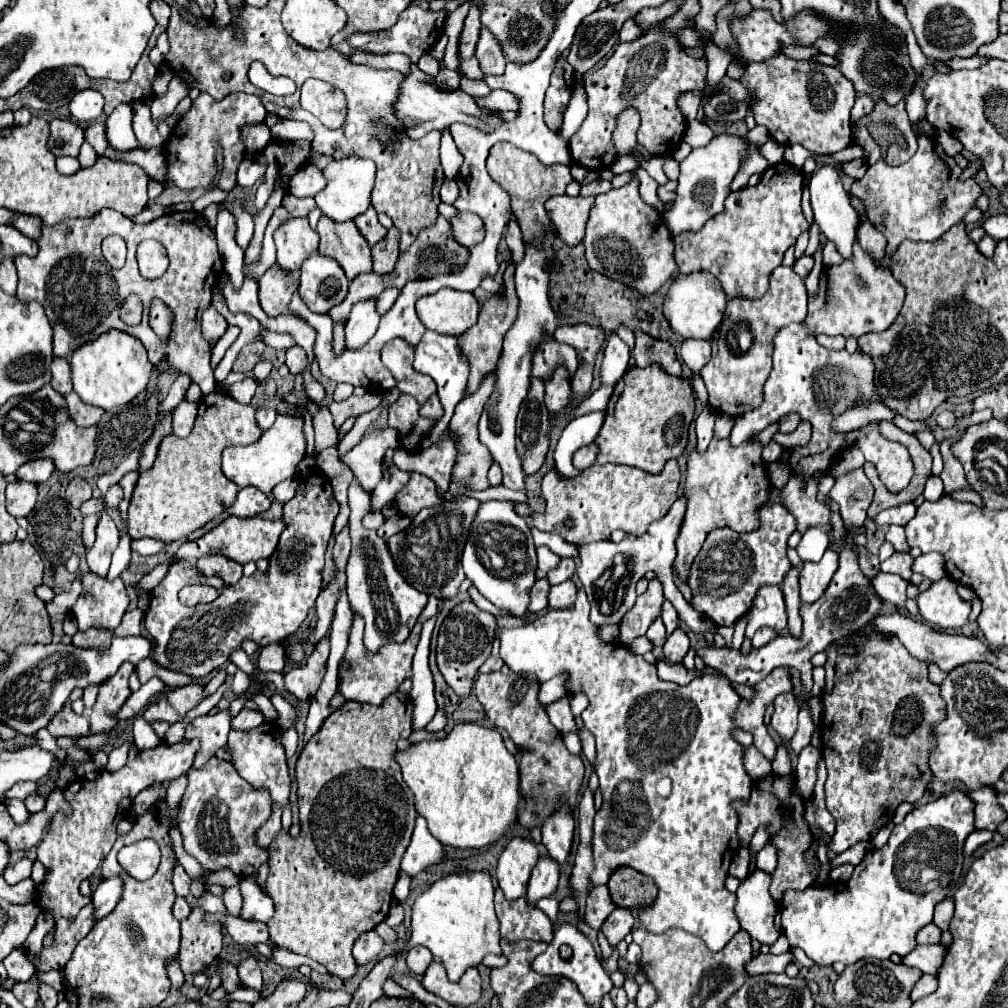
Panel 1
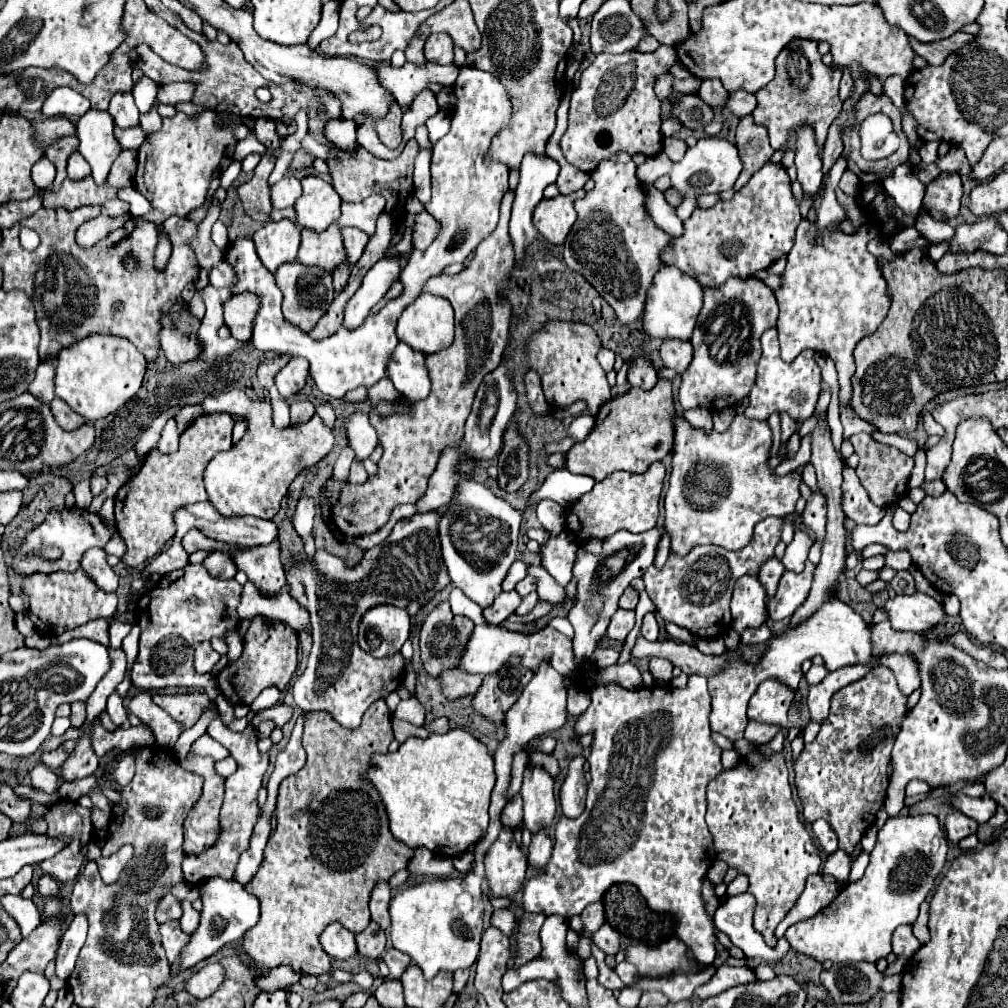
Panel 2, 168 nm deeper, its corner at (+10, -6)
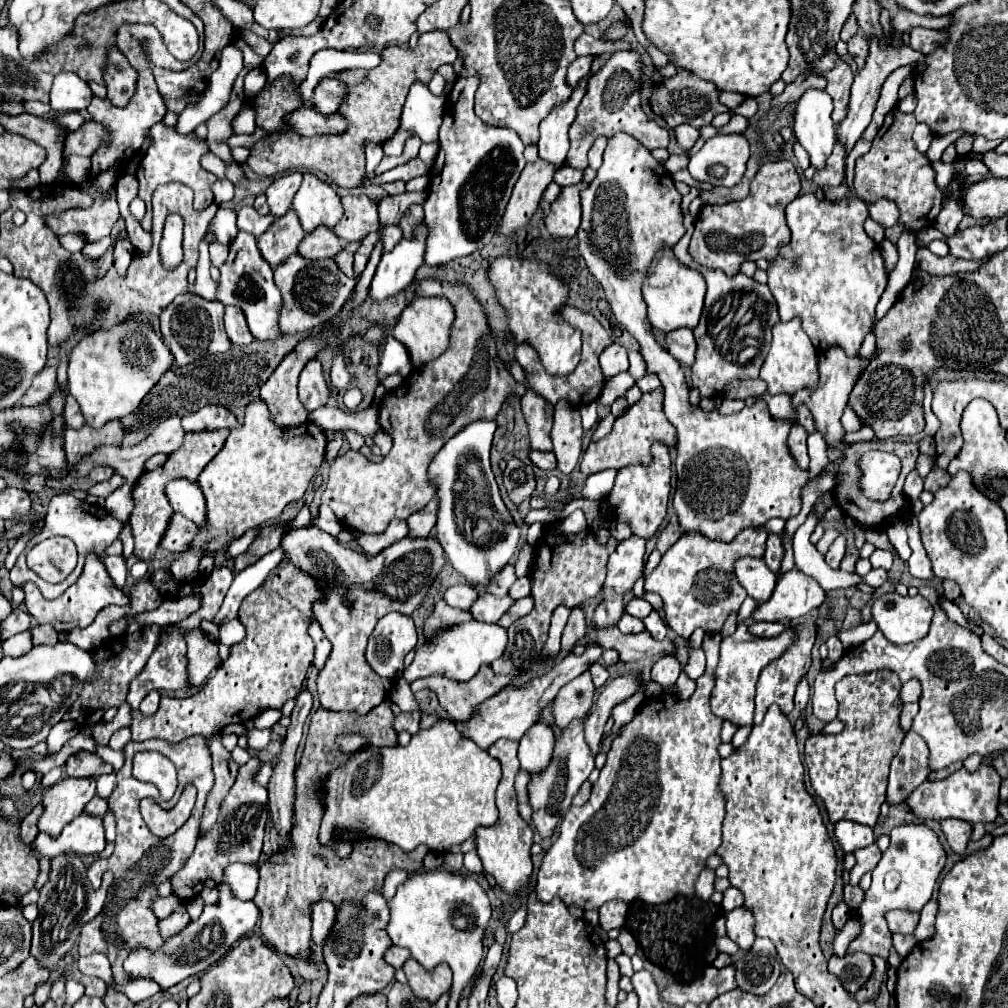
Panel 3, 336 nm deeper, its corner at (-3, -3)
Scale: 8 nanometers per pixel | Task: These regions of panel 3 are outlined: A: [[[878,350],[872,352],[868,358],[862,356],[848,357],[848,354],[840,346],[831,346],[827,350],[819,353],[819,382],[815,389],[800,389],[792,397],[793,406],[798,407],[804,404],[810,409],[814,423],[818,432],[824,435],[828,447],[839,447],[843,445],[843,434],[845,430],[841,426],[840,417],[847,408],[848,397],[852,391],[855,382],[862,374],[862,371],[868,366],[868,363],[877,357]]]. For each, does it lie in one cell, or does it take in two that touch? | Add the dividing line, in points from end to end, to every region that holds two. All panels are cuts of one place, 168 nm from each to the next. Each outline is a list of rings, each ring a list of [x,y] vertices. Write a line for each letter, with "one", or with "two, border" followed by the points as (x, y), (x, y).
A: one

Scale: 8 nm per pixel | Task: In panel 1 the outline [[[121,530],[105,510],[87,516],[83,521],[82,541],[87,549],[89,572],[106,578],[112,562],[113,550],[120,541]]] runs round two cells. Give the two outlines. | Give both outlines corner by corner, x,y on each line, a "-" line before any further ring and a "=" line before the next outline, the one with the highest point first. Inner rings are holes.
105,510
99,512
98,515
96,540
86,551
86,560
90,573
106,578
112,562
113,550
120,541
121,530
=
91,515
84,518
82,529
82,541
84,548
89,550
96,540
96,530
99,521
99,515

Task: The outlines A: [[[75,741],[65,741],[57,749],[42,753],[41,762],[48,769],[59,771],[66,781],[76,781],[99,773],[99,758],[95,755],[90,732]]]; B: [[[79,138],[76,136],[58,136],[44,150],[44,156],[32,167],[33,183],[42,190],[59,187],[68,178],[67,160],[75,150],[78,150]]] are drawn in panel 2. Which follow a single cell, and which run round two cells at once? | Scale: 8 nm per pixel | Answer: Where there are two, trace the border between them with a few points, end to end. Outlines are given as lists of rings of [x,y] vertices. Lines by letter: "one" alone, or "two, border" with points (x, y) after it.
A: two, border (76, 743), (66, 757), (59, 770)
B: two, border (43, 156), (55, 167), (56, 173), (52, 182), (53, 186)

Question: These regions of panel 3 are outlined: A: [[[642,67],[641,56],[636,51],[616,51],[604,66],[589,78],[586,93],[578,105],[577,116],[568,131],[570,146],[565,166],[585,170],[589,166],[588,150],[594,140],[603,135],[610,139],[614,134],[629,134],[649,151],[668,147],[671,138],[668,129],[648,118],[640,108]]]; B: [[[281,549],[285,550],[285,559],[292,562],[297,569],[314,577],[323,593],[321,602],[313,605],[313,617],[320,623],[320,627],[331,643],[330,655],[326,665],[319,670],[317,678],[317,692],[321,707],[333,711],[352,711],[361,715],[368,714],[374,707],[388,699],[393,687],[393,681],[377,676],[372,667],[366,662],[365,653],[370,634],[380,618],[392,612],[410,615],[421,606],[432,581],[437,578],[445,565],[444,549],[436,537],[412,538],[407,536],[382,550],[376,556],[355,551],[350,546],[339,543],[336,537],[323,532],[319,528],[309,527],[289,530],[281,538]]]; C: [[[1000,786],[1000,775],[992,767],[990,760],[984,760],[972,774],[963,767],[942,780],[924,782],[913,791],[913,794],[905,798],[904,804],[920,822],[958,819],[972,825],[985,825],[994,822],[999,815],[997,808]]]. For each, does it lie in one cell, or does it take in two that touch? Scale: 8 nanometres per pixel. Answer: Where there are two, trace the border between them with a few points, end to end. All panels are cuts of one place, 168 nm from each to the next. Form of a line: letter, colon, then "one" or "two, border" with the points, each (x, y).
A: one
B: one
C: one

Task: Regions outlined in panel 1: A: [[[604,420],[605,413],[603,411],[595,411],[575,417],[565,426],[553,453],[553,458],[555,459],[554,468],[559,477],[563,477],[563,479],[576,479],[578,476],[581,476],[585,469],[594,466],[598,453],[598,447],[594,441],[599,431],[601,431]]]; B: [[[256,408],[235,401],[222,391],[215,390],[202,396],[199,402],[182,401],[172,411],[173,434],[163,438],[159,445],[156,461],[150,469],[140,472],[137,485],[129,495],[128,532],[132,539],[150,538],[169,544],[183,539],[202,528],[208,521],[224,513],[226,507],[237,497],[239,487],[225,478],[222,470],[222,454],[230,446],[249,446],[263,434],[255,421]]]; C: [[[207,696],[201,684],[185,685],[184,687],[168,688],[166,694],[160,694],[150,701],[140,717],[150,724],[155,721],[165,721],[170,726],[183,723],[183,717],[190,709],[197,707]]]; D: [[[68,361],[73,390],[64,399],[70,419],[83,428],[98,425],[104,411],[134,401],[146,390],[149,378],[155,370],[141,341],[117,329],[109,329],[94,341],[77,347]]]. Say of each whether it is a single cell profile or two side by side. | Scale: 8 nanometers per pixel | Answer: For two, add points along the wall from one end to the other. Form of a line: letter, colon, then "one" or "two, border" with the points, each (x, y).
A: two, border (593, 443), (584, 444), (572, 453), (572, 464), (581, 472)
B: two, border (198, 402), (197, 413), (190, 433), (184, 437), (173, 434)
C: two, border (166, 694), (168, 702), (183, 715)
D: two, border (74, 390), (84, 402), (100, 406), (104, 410)

